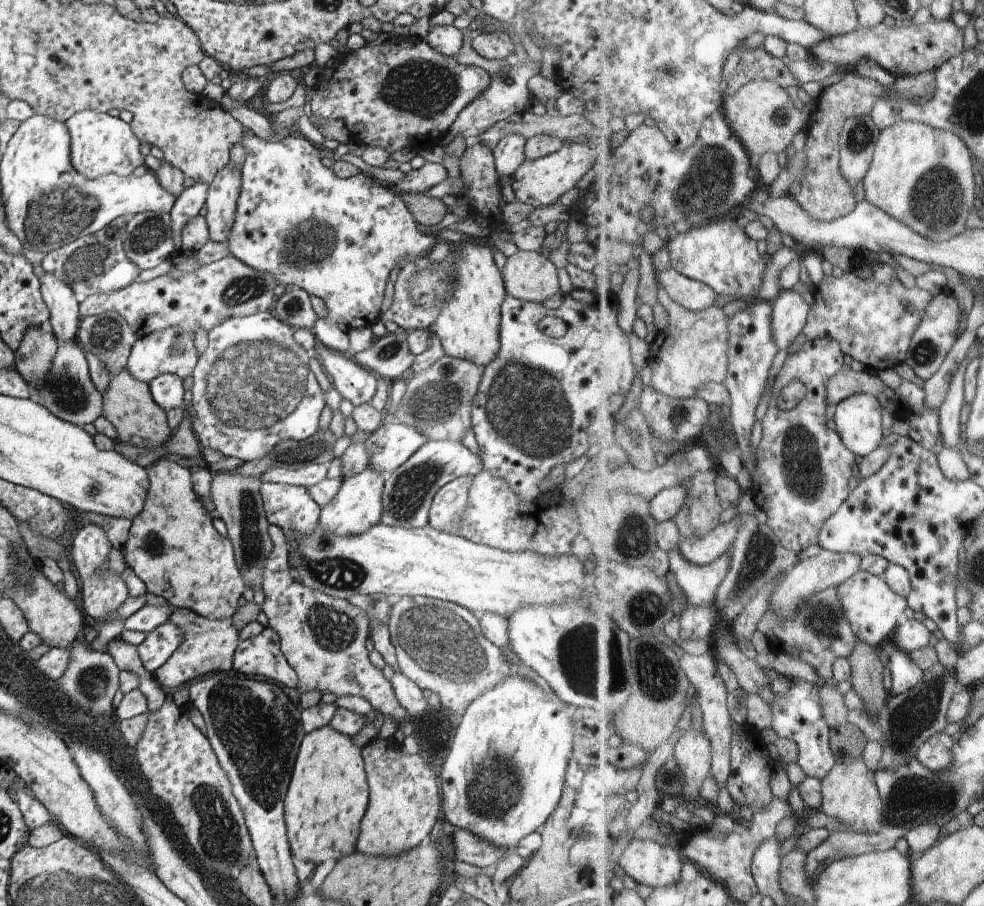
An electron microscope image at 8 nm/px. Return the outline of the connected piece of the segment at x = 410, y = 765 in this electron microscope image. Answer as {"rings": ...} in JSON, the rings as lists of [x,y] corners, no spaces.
{"rings":[[[393,738],[369,742],[361,750],[369,784],[369,803],[361,820],[356,850],[375,857],[399,855],[430,836],[441,812],[441,792],[432,768],[420,754],[401,753]]]}

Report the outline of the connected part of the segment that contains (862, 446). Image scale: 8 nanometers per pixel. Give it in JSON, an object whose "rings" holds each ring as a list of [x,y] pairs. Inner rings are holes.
{"rings":[[[876,395],[850,397],[837,405],[836,430],[862,459],[876,452],[884,440],[884,404]]]}

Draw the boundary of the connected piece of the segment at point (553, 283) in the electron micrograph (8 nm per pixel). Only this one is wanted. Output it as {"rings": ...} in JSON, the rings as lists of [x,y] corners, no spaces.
{"rings":[[[518,249],[507,258],[502,276],[508,295],[530,302],[543,302],[565,288],[557,266],[541,251]]]}

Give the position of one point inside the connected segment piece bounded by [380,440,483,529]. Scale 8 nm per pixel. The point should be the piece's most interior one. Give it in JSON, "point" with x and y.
{"point":[408,492]}

